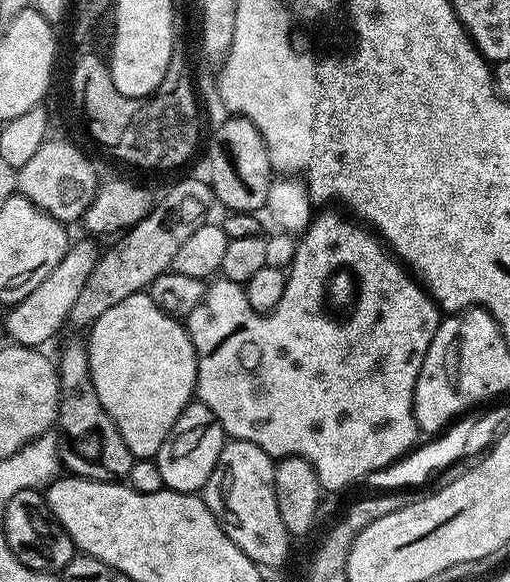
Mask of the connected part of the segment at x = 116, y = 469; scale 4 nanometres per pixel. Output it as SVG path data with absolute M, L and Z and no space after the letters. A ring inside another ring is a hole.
M79 335L67 338L56 360L59 375L60 402L58 424L64 435L71 441L76 451L89 461L98 465L113 479L128 478L131 465L136 462L136 456L127 449L122 434L103 409L98 394L95 393L94 383L90 375L89 350L86 340Z

